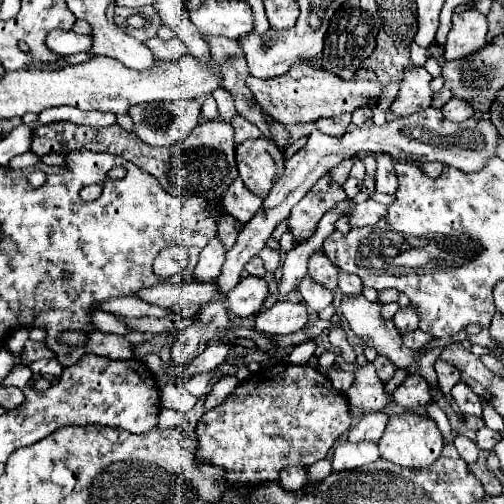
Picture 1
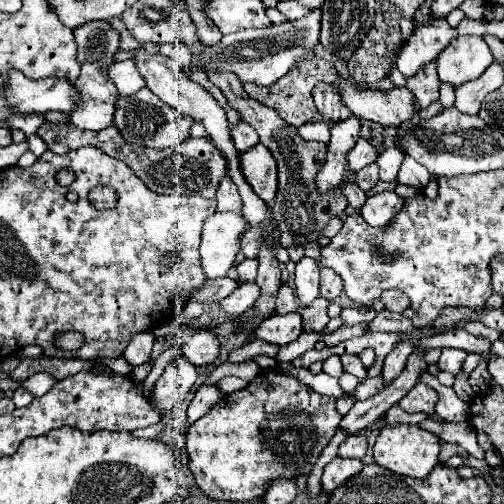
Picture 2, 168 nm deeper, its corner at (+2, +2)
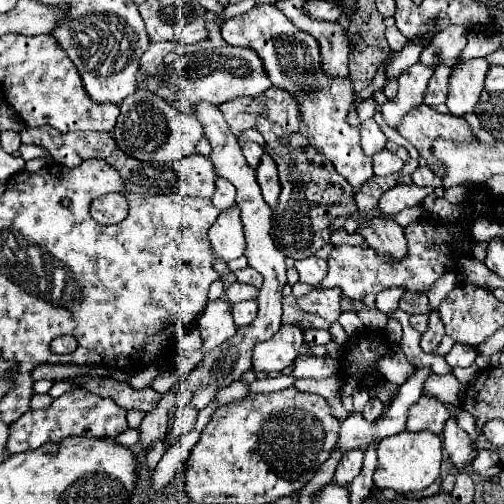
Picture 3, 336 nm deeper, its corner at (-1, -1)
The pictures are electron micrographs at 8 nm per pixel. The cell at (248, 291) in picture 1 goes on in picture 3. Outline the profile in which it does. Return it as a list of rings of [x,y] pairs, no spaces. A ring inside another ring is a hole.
[[[242,301],[242,303],[234,303],[232,305],[232,315],[238,327],[246,327],[256,319],[258,313],[258,303],[256,301]]]

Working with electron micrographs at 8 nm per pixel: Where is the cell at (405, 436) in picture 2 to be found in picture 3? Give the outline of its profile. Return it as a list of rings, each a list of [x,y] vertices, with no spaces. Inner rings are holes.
[[[408,433],[386,437],[378,449],[378,465],[374,471],[374,485],[378,489],[392,489],[396,493],[418,493],[430,487],[440,477],[442,441],[432,433]]]

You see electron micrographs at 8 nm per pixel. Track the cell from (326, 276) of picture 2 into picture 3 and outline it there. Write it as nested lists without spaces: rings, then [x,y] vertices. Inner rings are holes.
[[[332,287],[332,289],[318,289],[318,291],[310,291],[308,295],[298,299],[298,305],[302,311],[308,313],[316,313],[322,319],[326,319],[328,323],[336,323],[338,315],[340,315],[340,289]]]

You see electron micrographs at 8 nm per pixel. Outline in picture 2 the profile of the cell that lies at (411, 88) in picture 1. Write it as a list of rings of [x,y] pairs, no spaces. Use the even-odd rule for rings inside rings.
[[[435,62],[425,64],[417,74],[407,78],[407,88],[413,92],[415,96],[415,110],[427,108],[429,104],[433,104],[439,98],[439,78],[437,78],[437,68]]]

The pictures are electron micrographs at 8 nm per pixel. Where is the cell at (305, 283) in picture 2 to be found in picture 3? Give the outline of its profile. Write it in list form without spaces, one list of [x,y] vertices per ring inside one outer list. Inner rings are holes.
[[[314,255],[306,257],[302,261],[296,261],[296,271],[300,275],[300,283],[318,285],[326,273],[326,259],[320,259]]]

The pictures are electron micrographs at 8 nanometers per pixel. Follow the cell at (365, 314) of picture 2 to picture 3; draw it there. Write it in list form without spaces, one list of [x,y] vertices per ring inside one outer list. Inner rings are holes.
[[[392,287],[392,289],[384,289],[378,293],[378,299],[376,299],[376,307],[382,311],[382,313],[392,313],[394,309],[398,309],[398,301],[402,299],[402,295],[406,293],[408,289],[404,287]]]

